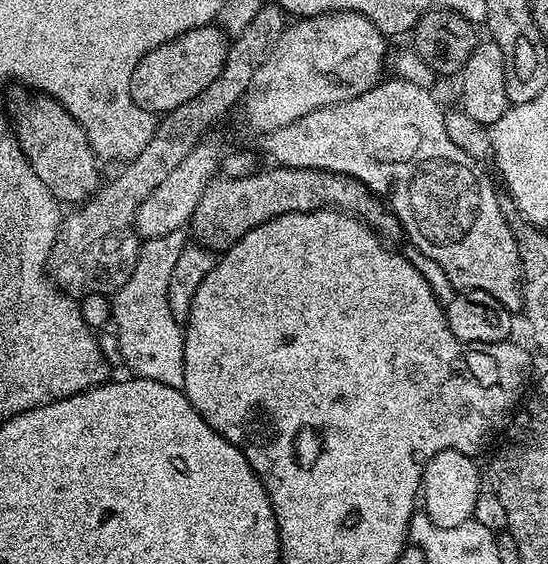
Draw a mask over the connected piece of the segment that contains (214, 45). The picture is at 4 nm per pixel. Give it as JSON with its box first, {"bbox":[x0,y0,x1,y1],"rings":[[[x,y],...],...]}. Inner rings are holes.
{"bbox":[130,24,229,116],"rings":[[[209,24],[182,32],[146,52],[146,56],[138,60],[134,76],[130,76],[130,96],[137,111],[163,116],[186,104],[186,100],[194,100],[194,96],[203,92],[218,77],[218,72],[222,72],[229,45],[229,35],[219,25]]]}

